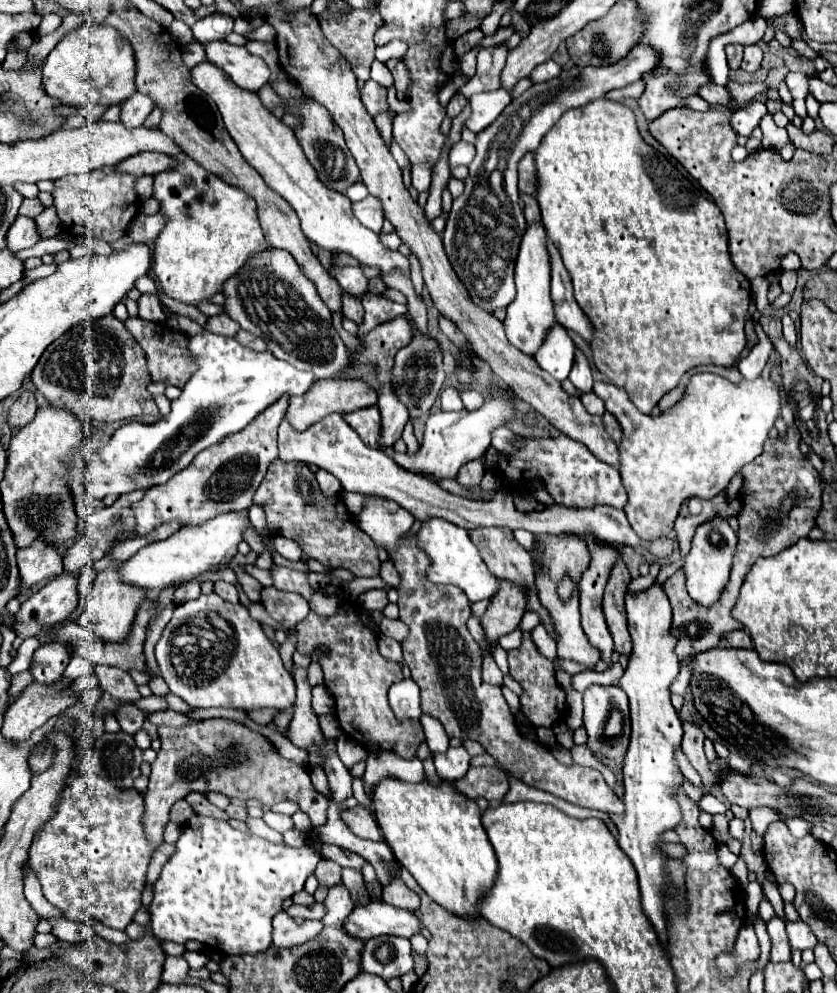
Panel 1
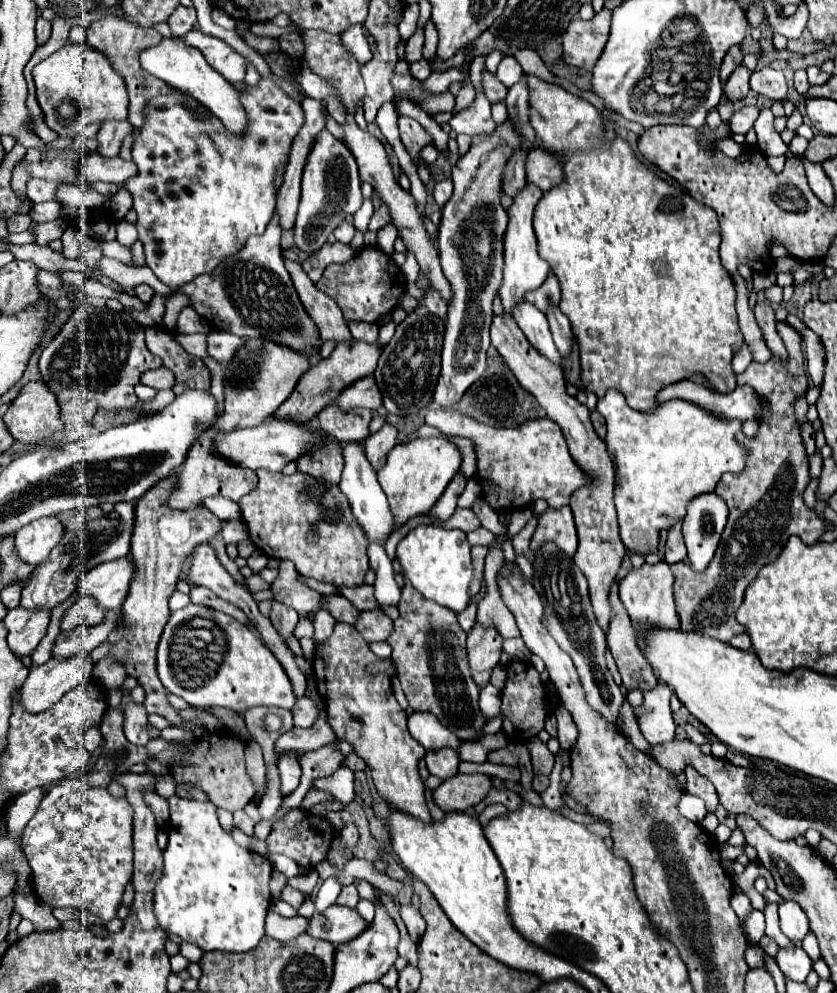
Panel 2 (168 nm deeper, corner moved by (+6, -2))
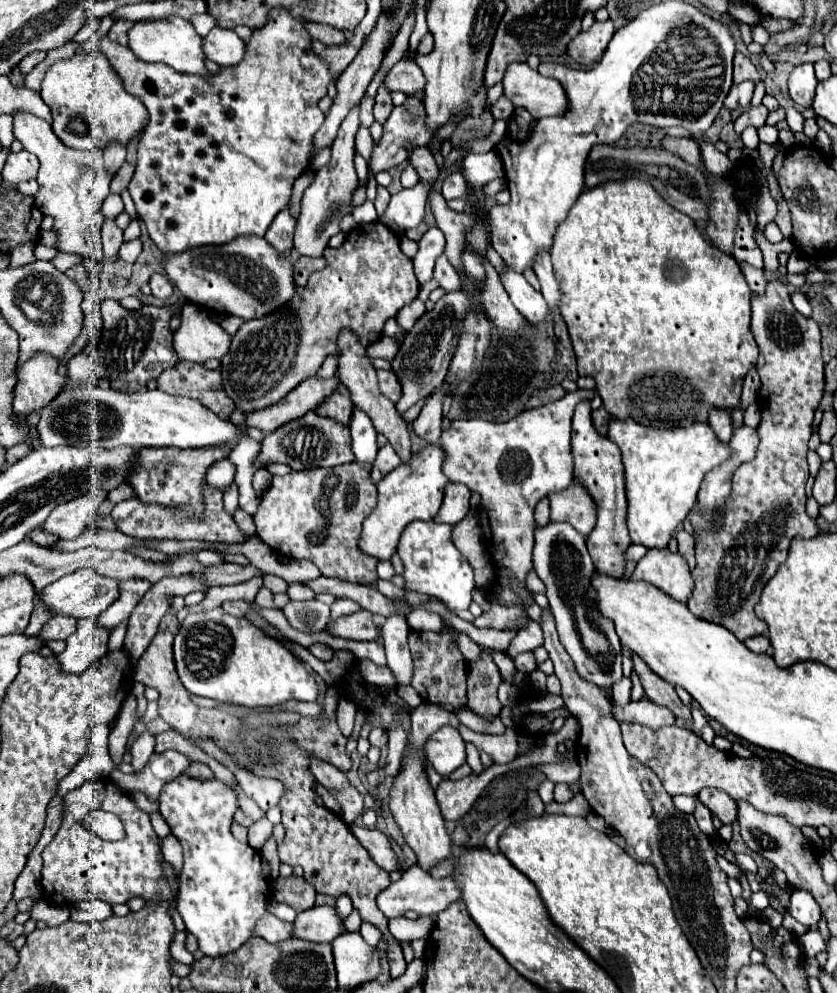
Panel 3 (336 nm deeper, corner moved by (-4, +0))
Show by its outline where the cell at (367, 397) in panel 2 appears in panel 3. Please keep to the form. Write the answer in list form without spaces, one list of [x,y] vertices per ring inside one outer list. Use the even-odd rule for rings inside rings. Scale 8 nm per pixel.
[[[378,370],[378,386],[382,396],[386,396],[392,402],[398,402],[402,396],[402,388],[394,376],[392,370]]]

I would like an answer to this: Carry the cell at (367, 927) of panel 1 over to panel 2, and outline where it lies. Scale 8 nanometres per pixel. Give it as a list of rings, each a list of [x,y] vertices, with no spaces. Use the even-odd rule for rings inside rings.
[[[336,904],[324,912],[316,912],[308,920],[306,932],[312,938],[320,938],[338,946],[356,938],[360,932],[364,932],[364,928],[368,928],[368,924],[358,916],[356,910]]]

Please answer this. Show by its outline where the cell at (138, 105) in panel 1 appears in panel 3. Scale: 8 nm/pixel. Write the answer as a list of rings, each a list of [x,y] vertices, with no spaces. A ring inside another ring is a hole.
[[[110,142],[104,150],[104,164],[106,164],[106,170],[110,174],[116,174],[116,170],[124,164],[126,160],[126,146],[124,144],[118,144],[118,142]]]

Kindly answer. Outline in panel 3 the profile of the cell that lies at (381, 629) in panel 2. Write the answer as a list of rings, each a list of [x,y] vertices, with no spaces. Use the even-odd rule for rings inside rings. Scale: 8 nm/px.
[[[358,610],[350,616],[338,618],[332,624],[330,634],[340,636],[340,638],[350,638],[350,640],[378,640],[380,638],[380,630],[374,624],[374,616],[372,612],[366,612],[366,610]]]

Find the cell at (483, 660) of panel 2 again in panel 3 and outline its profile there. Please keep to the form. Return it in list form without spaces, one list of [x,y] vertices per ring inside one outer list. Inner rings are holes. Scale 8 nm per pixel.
[[[482,650],[480,660],[468,664],[468,708],[484,718],[500,714],[498,686],[502,682],[500,670],[494,662],[496,650]]]

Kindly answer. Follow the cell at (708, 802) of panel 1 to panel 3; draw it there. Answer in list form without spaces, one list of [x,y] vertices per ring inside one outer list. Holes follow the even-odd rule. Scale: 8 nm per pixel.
[[[674,796],[674,806],[678,808],[678,810],[682,810],[682,812],[690,812],[690,814],[694,814],[694,810],[696,810],[696,796]]]

